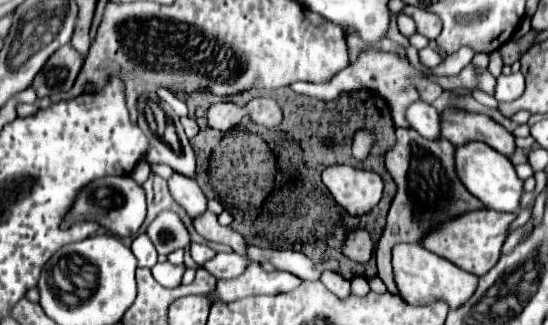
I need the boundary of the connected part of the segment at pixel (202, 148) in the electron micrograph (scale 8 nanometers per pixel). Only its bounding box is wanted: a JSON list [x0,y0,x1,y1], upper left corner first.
[190,125,222,197]

